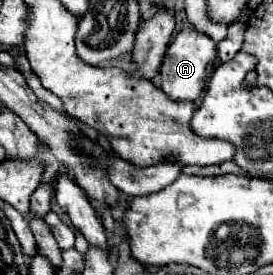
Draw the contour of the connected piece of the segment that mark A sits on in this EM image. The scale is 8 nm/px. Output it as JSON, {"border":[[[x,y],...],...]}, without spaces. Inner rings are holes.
{"border":[[[193,26],[183,28],[167,48],[161,66],[161,90],[173,100],[189,100],[195,102],[205,86],[205,80],[211,76],[211,62],[215,64],[217,44],[205,34],[195,30]]]}

